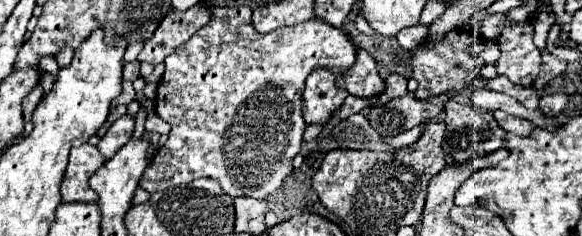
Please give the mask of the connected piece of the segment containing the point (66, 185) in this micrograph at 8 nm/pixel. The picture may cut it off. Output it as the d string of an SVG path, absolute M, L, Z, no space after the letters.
M83 143L79 147L71 147L69 165L65 171L65 179L61 183L61 197L65 203L71 201L99 201L99 195L89 187L89 177L105 163L105 157L97 151L97 147Z

